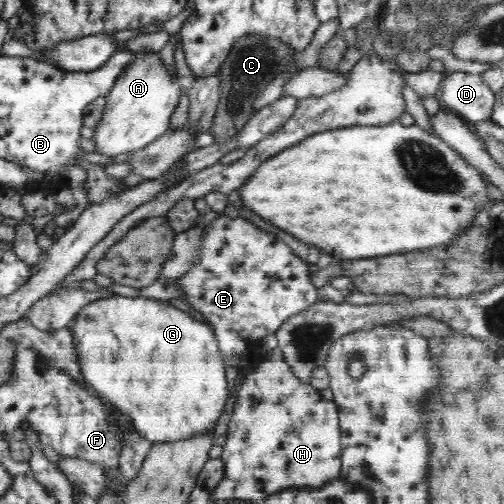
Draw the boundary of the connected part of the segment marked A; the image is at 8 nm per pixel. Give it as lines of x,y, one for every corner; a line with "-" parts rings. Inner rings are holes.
140,52
136,60
130,61
130,68
125,66
124,72
117,77
116,84
105,96
104,112
92,138
96,144
96,153
115,157
152,144
170,127
170,116
176,112
182,100
180,90
182,86
172,82
168,70
162,68
158,54

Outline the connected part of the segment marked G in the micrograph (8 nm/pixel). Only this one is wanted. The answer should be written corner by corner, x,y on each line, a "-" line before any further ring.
110,295
109,297
93,300
88,304
85,304
78,314
73,318
70,325
74,346
78,351
78,362
81,368
83,378
87,380
104,400
107,400
114,407
129,417
129,421
133,426
134,431
138,432
142,439
146,442
154,443
174,443
188,440
192,436
198,436
202,432
210,432
222,410
224,410
224,402
226,402
226,396
229,396
228,386
226,386
226,374
224,374
223,356
220,356
220,349
216,336
213,335
212,328
206,324
202,324
199,320
192,319
191,316
186,316
184,311
166,303
151,298
144,297
126,297
122,295

